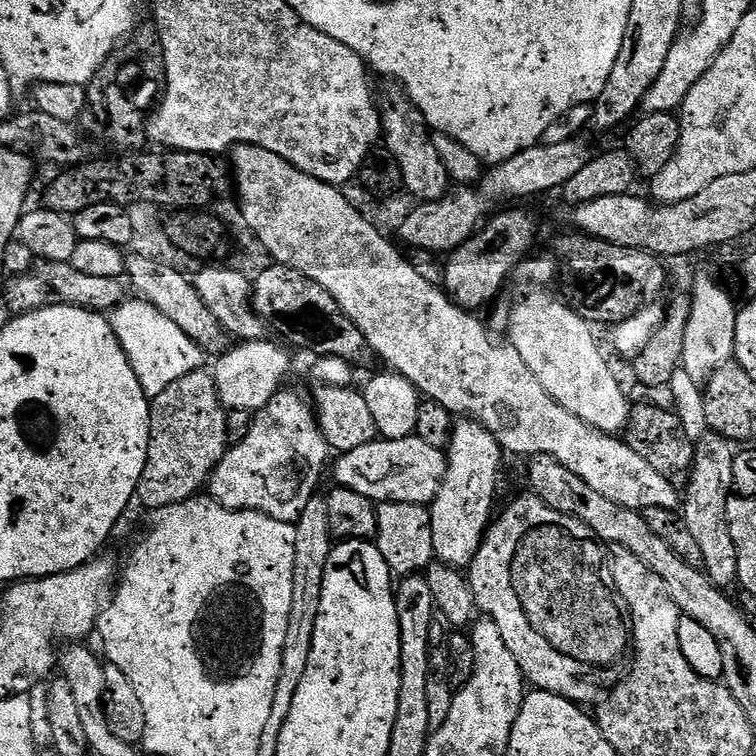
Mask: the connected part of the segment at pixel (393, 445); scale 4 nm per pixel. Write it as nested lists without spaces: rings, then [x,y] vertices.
[[[413,434],[406,438],[398,438],[397,440],[385,440],[383,438],[377,438],[366,442],[366,446],[358,446],[358,450],[350,450],[349,452],[339,453],[334,460],[334,468],[336,464],[336,481],[335,483],[342,488],[349,488],[354,490],[354,494],[362,494],[367,498],[375,502],[377,505],[389,504],[390,502],[410,502],[411,504],[423,504],[425,506],[431,505],[432,501],[436,499],[438,490],[442,486],[444,481],[444,475],[448,469],[448,458],[443,447],[437,446],[433,441],[424,439],[423,435]]]

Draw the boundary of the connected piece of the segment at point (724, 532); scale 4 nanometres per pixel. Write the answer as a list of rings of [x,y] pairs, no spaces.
[[[700,442],[696,445],[696,461],[692,464],[692,470],[686,485],[686,495],[682,500],[682,523],[685,528],[694,534],[694,542],[698,542],[698,550],[702,550],[704,559],[703,571],[709,580],[721,590],[731,589],[731,584],[737,583],[738,558],[734,550],[734,542],[730,538],[730,526],[726,518],[726,506],[734,495],[732,483],[734,482],[734,458],[738,451],[737,445],[732,442],[716,442],[720,444],[708,444]]]

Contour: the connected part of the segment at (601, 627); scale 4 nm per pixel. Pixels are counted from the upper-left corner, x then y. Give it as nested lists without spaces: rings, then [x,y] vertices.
[[[527,495],[514,497],[505,506],[504,513],[501,516],[499,513],[493,519],[488,531],[484,534],[484,541],[480,543],[478,554],[472,559],[471,565],[467,569],[468,585],[472,588],[477,609],[498,626],[510,654],[514,654],[520,672],[533,689],[541,692],[553,692],[581,706],[589,706],[588,704],[592,703],[595,705],[601,698],[607,697],[608,693],[620,683],[622,673],[625,671],[624,659],[628,656],[628,643],[631,640],[633,643],[634,640],[633,629],[632,632],[628,629],[628,616],[624,613],[625,601],[612,583],[610,552],[598,539],[596,533],[592,531],[591,526],[579,520],[577,516],[568,516],[564,512],[554,510],[541,496]]]

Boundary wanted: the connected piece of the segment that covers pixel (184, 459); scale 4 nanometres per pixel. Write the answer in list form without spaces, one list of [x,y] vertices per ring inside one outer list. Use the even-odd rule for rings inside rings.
[[[197,370],[170,382],[162,394],[151,401],[152,406],[152,441],[148,447],[148,461],[142,470],[142,478],[136,487],[135,499],[141,500],[148,510],[169,508],[181,504],[183,500],[193,499],[212,478],[212,471],[222,462],[229,450],[228,421],[229,409],[224,407],[218,394],[215,375],[211,371]]]

